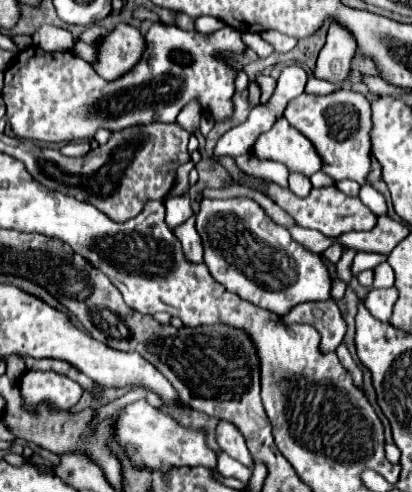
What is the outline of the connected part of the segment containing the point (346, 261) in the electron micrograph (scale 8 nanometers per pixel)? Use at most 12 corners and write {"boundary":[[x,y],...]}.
{"boundary":[[344,250],[334,264],[336,278],[352,280],[352,260],[358,250]]}

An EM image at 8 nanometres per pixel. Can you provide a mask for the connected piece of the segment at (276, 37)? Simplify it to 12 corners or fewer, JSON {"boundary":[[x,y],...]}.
{"boundary":[[276,30],[262,32],[262,38],[276,52],[288,52],[296,46],[296,38]]}

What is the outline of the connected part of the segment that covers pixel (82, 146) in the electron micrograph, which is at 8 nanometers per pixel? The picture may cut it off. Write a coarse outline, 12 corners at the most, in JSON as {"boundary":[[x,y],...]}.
{"boundary":[[88,142],[66,144],[60,148],[64,156],[84,156]]}

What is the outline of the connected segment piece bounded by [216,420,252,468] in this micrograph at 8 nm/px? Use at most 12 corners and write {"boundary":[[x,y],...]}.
{"boundary":[[234,424],[216,428],[220,448],[252,468],[252,454]]}

